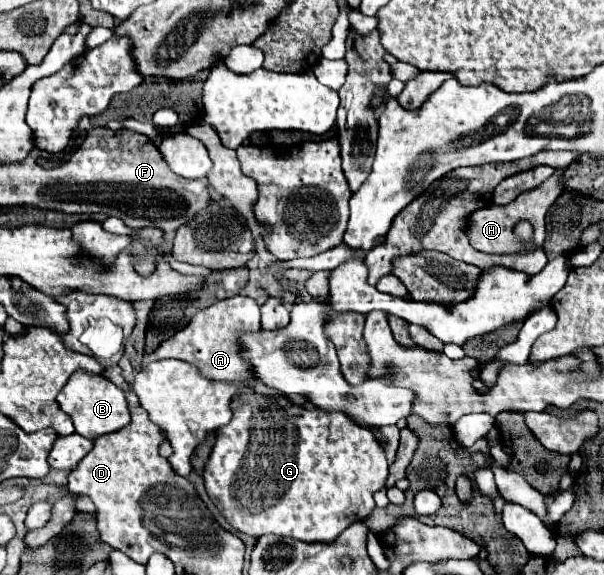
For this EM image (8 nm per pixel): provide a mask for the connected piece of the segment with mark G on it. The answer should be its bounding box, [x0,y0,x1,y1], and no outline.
[204,391,388,543]

